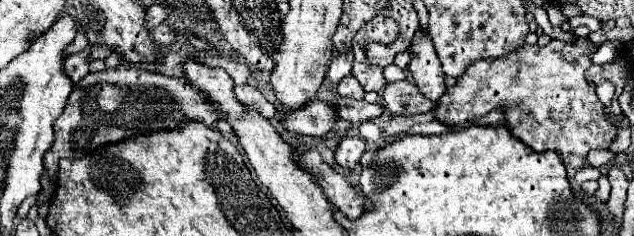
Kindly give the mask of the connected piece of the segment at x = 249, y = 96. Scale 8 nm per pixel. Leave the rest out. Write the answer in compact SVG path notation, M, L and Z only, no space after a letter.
M236 85L236 87L234 87L234 93L236 93L236 97L238 97L242 103L254 107L256 111L260 111L260 115L264 115L264 117L268 117L268 119L276 113L274 103L270 103L270 101L260 93L258 87L252 87L252 85Z

